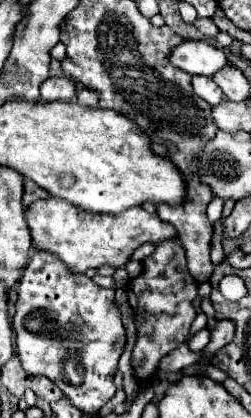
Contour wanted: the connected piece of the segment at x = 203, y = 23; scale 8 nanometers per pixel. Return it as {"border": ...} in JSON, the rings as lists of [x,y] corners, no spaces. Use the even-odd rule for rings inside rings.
{"border":[[[196,18],[194,20],[194,26],[206,36],[206,38],[214,38],[218,34],[218,28],[214,26],[212,18]]]}

